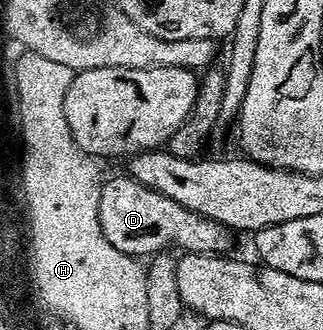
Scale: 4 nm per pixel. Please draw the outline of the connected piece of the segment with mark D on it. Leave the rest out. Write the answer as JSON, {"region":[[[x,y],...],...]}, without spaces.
{"region":[[[121,175],[112,177],[103,182],[100,187],[100,202],[98,203],[98,219],[102,223],[102,235],[118,251],[137,259],[148,259],[153,255],[167,250],[168,244],[177,245],[184,253],[211,253],[213,255],[224,255],[229,252],[232,245],[233,234],[228,226],[221,225],[220,222],[204,217],[200,213],[190,211],[182,203],[138,183],[132,177]]]}

